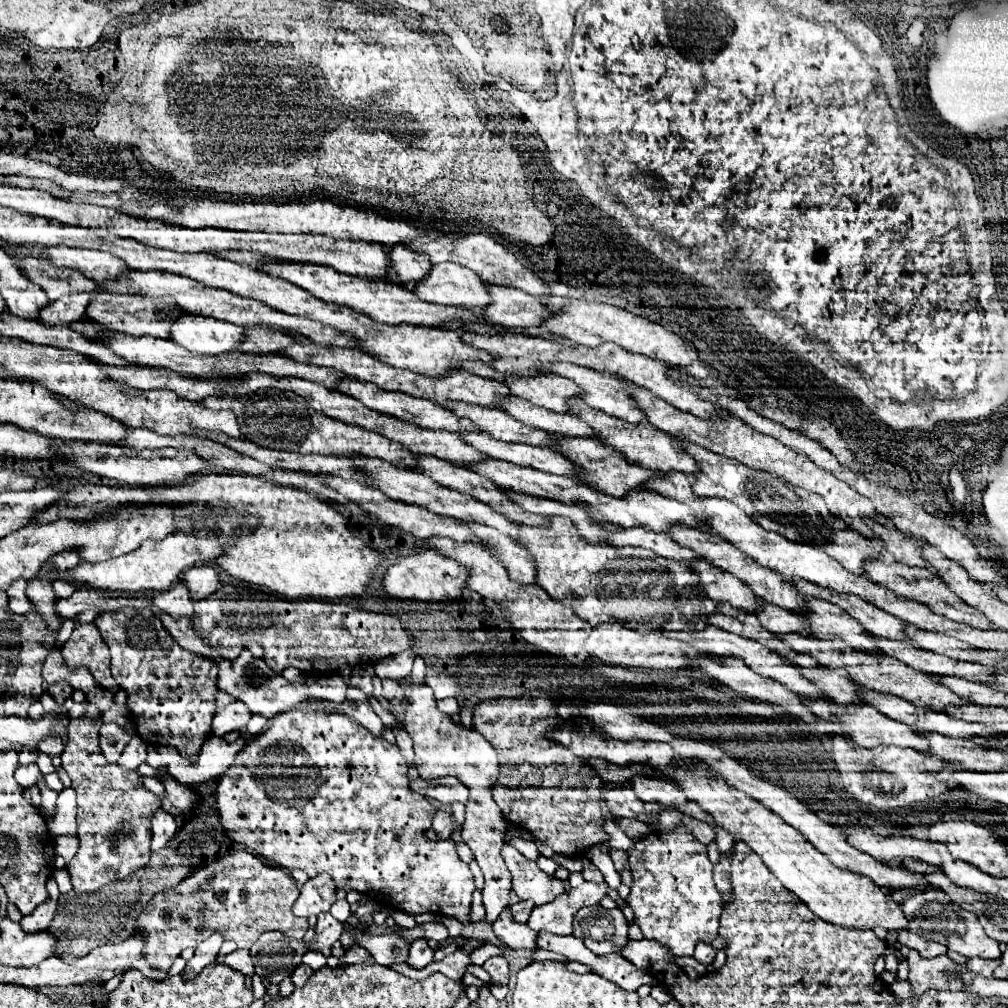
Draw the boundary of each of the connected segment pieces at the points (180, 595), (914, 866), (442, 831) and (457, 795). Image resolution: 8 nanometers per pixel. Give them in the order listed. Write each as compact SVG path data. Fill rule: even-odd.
M176 584L172 586L172 590L166 590L164 594L152 594L152 602L166 610L168 614L172 614L174 618L192 618L192 606L194 602L190 600L190 594L188 594L188 588L184 584Z
M905 858L903 864L908 870L916 873L929 874L936 870L934 865L914 858Z
M438 810L434 820L432 820L432 826L426 830L426 836L430 840L438 842L438 840L450 840L452 832L454 832L454 818L452 818L452 814L448 814L444 810Z
M438 778L438 780L412 780L410 788L418 794L422 794L424 798L432 798L444 804L452 804L452 802L466 802L468 800L468 788L456 780L456 778Z

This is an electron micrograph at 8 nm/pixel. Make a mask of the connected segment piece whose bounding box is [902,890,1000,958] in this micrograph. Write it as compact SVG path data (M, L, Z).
M928 890L928 892L918 892L918 894L908 896L902 904L902 912L908 918L912 932L916 932L918 936L922 936L926 940L944 944L952 952L958 952L958 954L970 956L970 958L972 956L978 956L978 958L998 958L1000 956L998 942L986 936L978 918L972 912L966 912L964 908L960 908L956 902L948 902L948 894L944 894L940 890Z

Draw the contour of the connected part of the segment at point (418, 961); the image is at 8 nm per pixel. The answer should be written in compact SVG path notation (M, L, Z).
M420 940L420 942L414 942L408 950L408 960L406 964L420 970L424 966L428 966L432 962L432 956L434 956L434 950L428 946L428 942Z

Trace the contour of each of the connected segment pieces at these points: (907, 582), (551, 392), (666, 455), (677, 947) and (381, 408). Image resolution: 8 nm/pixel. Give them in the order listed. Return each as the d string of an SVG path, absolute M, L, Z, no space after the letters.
M885 553L882 559L866 562L865 570L870 580L900 596L917 601L925 606L928 606L934 614L944 614L949 619L970 625L978 629L995 629L991 621L989 621L983 614L976 612L975 609L969 607L966 603L948 588L948 584L944 580L933 576L926 568L910 567L901 562L895 561L895 558Z
M548 374L544 378L520 378L512 376L512 394L536 404L544 406L552 412L568 412L568 400L582 394L582 390L568 378L562 378L558 374Z
M580 398L572 400L572 412L574 412L574 416L584 418L584 422L588 422L594 430L600 432L600 442L620 450L630 462L636 462L638 466L644 466L650 470L662 470L662 472L676 470L676 472L684 472L684 474L696 474L696 470L700 470L696 460L678 442L674 442L668 434L664 434L662 430L658 430L650 422L644 422L640 426L632 426L630 422L624 422L620 418L612 418L610 414L590 408Z
M680 826L680 828L670 830L670 832L656 832L656 834L652 832L652 834L644 836L644 838L638 838L638 840L634 840L634 848L628 850L628 856L630 856L630 870L632 870L634 882L632 882L632 886L630 886L630 894L628 894L626 900L628 900L628 904L632 906L636 924L640 926L640 930L642 930L642 934L644 934L646 940L656 940L656 942L660 942L660 944L666 946L674 956L692 956L692 952L694 952L694 948L696 948L698 942L708 942L708 944L710 944L710 942L718 936L718 920L720 920L722 900L720 900L720 894L718 894L718 890L716 890L716 886L714 886L714 880L712 880L712 862L708 860L706 846L700 844L700 842L692 836L692 832L690 832L688 828Z
M354 380L352 382L344 382L344 390L340 390L342 394L348 394L356 400L360 400L366 408L370 410L376 410L376 412L384 412L384 414L392 414L400 420L406 420L406 422L412 422L412 424L418 424L422 428L430 428L430 430L446 430L446 432L482 432L478 426L474 426L470 420L466 418L458 418L452 410L446 410L442 406L436 406L434 402L428 402L424 398L412 398L408 394L396 394L396 392L388 392L388 390L382 390L378 388L376 384L370 384L370 382L360 382L360 380Z

